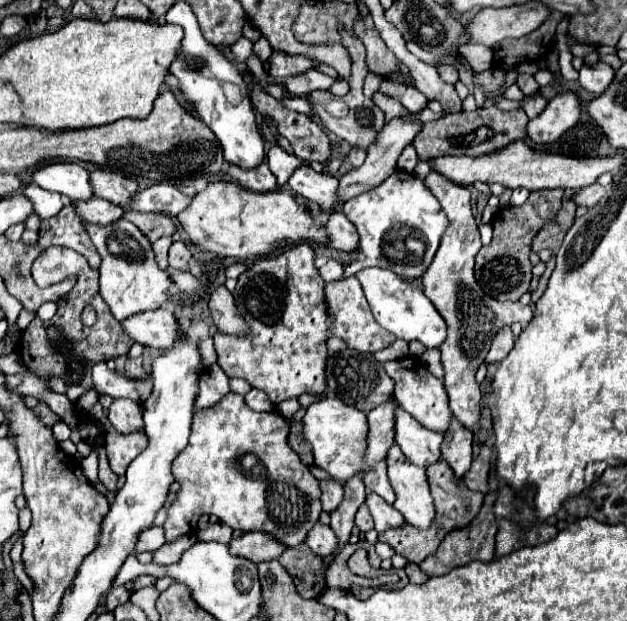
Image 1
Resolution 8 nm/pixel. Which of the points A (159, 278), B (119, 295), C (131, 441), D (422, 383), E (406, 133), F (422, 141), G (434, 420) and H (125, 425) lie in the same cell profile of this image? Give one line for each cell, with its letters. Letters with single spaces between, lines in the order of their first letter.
A B
C
D G
E
F
H

